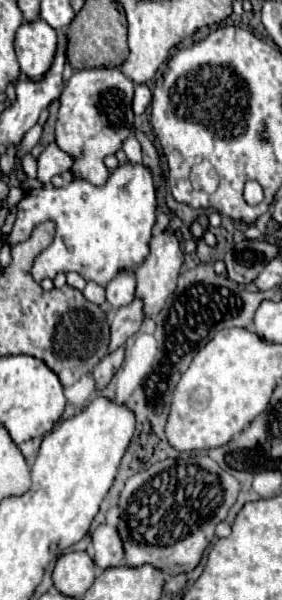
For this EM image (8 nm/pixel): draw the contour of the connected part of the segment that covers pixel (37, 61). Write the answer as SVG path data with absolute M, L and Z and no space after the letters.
M44 20L24 22L16 32L16 56L30 80L38 82L50 70L56 54L56 32Z

